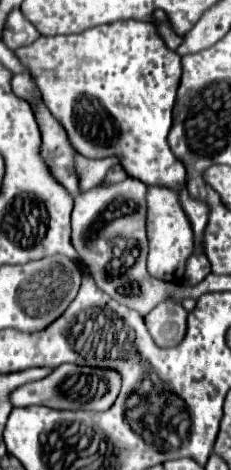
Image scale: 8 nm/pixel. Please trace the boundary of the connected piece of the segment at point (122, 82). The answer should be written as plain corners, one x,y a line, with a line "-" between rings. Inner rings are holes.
136,19
116,21
78,35
40,37
32,45
16,49
16,53
36,73
42,101
66,129
70,145
88,159
118,157
128,177
176,191
192,225
196,251
204,253
202,237
210,207
188,193
186,169
168,145
182,57
166,47
156,25

